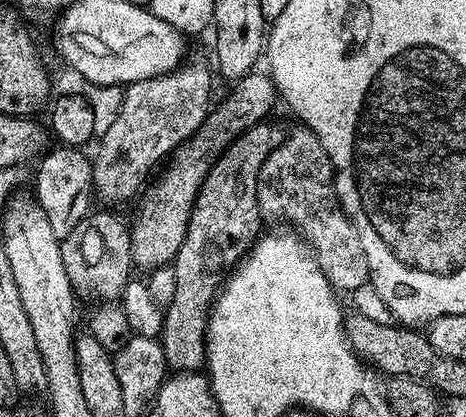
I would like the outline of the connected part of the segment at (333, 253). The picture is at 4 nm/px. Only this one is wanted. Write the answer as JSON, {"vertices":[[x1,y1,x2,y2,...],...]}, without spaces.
{"vertices":[[296,127,287,134,286,142,277,147,269,155,268,160,261,169,261,177,258,181,258,208,267,220,279,219,279,224,289,225,297,231,303,239,309,243,318,258,318,264,328,281,334,288,342,293,352,293,360,289,360,285,370,282,370,270,364,253,364,245,360,245,360,237,356,229,350,224,350,219,344,213,344,209,338,200,338,194,334,188,334,166,330,164,328,153,314,131,303,127]]}

